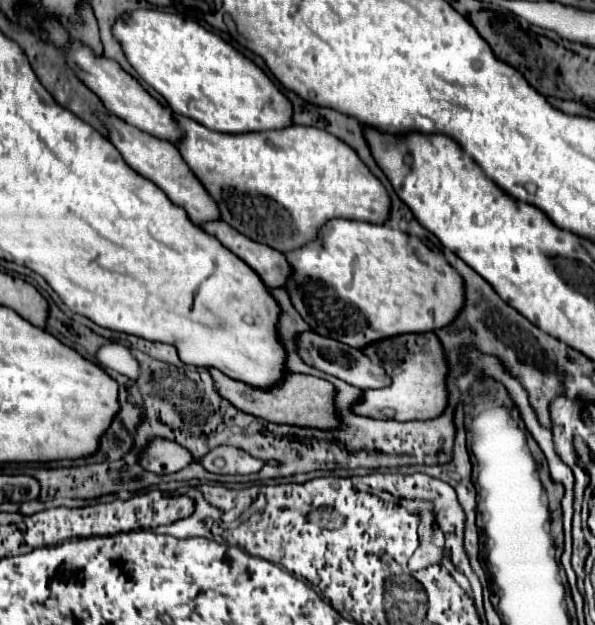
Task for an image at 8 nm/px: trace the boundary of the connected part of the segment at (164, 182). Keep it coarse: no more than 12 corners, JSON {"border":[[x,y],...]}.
{"border":[[100,114],[126,164],[196,226],[220,220],[174,144]]}

